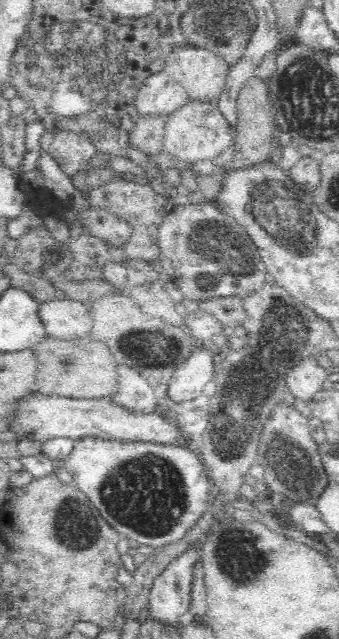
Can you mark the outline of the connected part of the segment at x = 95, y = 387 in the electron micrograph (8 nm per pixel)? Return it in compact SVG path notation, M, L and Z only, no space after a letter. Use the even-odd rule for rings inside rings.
M46 336L33 349L38 356L38 363L40 363L35 375L35 384L37 391L41 394L50 395L50 393L54 393L60 397L74 397L74 399L80 399L80 397L82 399L102 399L114 391L114 383L118 381L116 361L112 359L108 347L102 341L98 341L94 337L64 341L64 339Z

